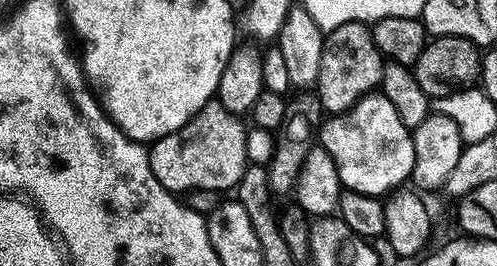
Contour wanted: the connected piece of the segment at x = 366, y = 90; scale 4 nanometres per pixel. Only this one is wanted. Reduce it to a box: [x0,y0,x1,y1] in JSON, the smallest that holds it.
[314,22,385,114]

